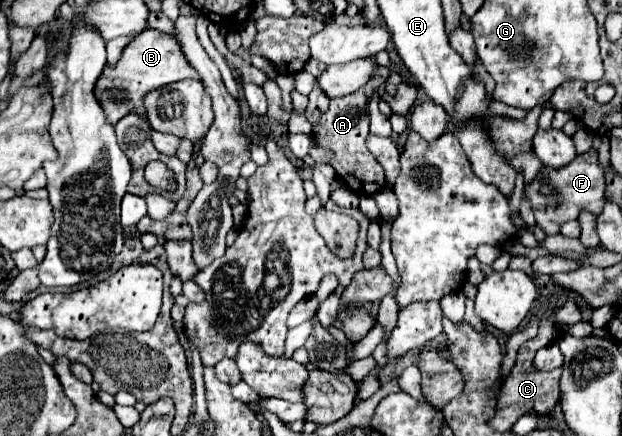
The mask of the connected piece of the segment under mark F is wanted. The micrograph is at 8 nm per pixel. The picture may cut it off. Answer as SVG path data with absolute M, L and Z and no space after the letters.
M590 148L584 154L578 154L574 158L574 162L570 162L568 166L560 168L560 170L552 170L546 168L546 178L550 178L552 186L554 186L554 196L542 196L540 184L532 182L526 186L524 196L528 198L532 212L536 216L536 224L546 232L546 236L558 234L558 226L568 222L568 220L576 220L578 214L582 210L592 210L594 214L600 214L604 204L606 204L606 194L604 194L604 170L598 164L598 150Z

